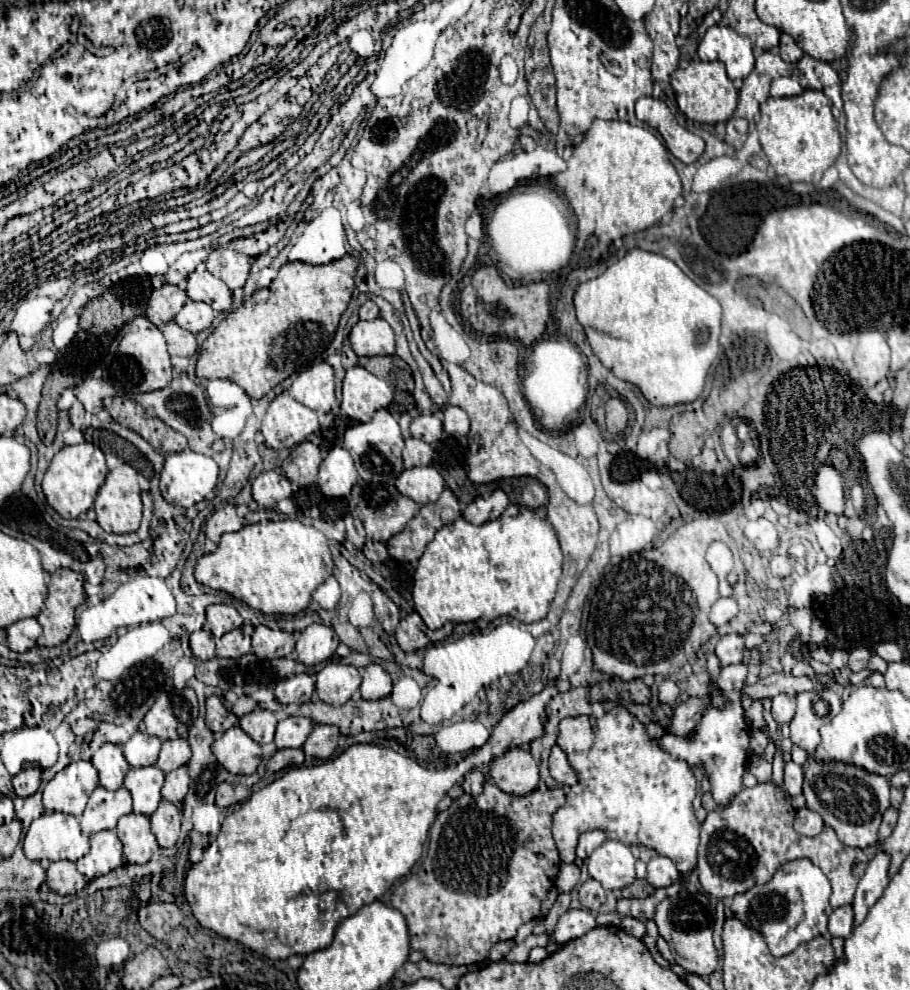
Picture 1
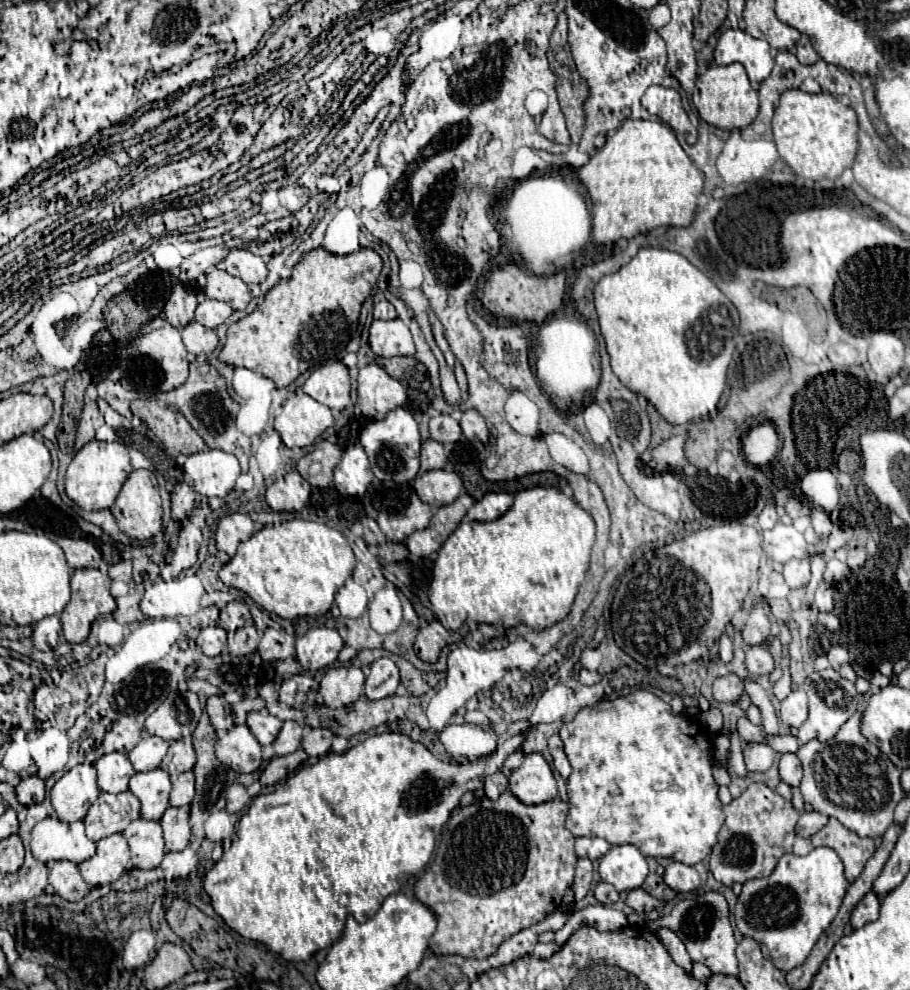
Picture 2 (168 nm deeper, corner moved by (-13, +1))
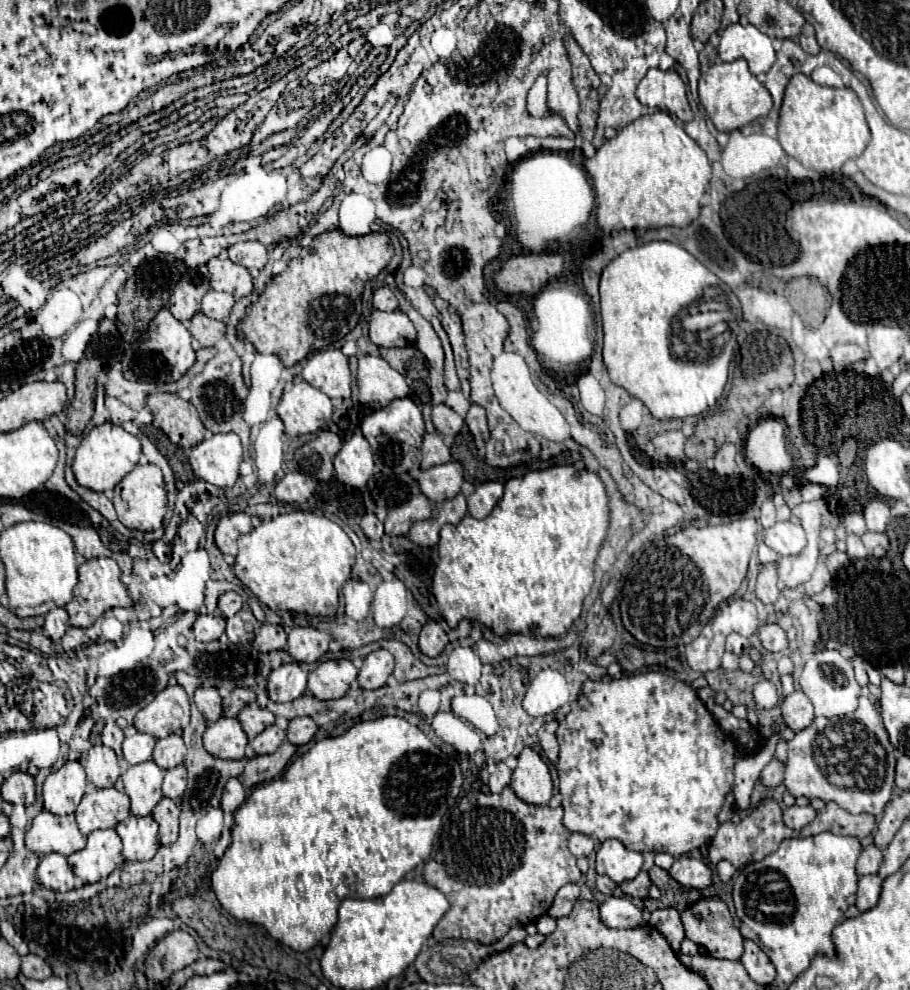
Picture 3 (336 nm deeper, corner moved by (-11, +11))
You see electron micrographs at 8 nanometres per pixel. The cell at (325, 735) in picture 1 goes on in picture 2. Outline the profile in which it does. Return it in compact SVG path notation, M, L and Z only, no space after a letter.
M308 729L302 737L302 749L310 755L310 757L324 757L330 751L334 733L330 729Z

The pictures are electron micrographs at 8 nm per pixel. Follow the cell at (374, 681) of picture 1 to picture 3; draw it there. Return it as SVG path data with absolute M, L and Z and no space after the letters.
M376 649L364 659L364 667L358 673L358 683L362 689L380 689L386 685L394 671L394 657L386 649Z

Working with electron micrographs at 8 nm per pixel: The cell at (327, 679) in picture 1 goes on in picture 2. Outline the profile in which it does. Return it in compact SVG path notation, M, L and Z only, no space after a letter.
M358 667L328 669L320 681L320 697L326 707L338 709L352 705L364 689L364 673Z

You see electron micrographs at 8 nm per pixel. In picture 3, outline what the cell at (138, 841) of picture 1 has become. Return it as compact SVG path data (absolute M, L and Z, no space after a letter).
M130 815L122 823L118 823L116 833L120 835L124 849L122 855L126 861L148 861L156 855L158 841L158 823L152 815L138 817Z

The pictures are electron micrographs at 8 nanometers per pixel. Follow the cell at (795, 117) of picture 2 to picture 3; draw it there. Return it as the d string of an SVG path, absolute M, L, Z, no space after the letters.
M798 73L790 79L784 91L784 101L778 117L778 141L782 149L808 169L834 171L848 159L856 159L870 141L870 129L864 119L860 99L852 89L822 87L810 77Z

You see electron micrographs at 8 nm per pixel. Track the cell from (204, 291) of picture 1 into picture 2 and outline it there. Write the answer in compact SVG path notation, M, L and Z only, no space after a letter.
M212 267L206 273L206 279L208 279L208 283L204 287L204 293L210 299L226 301L232 309L246 309L246 305L252 299L250 289L242 279L232 277L226 271L220 271L218 267Z

